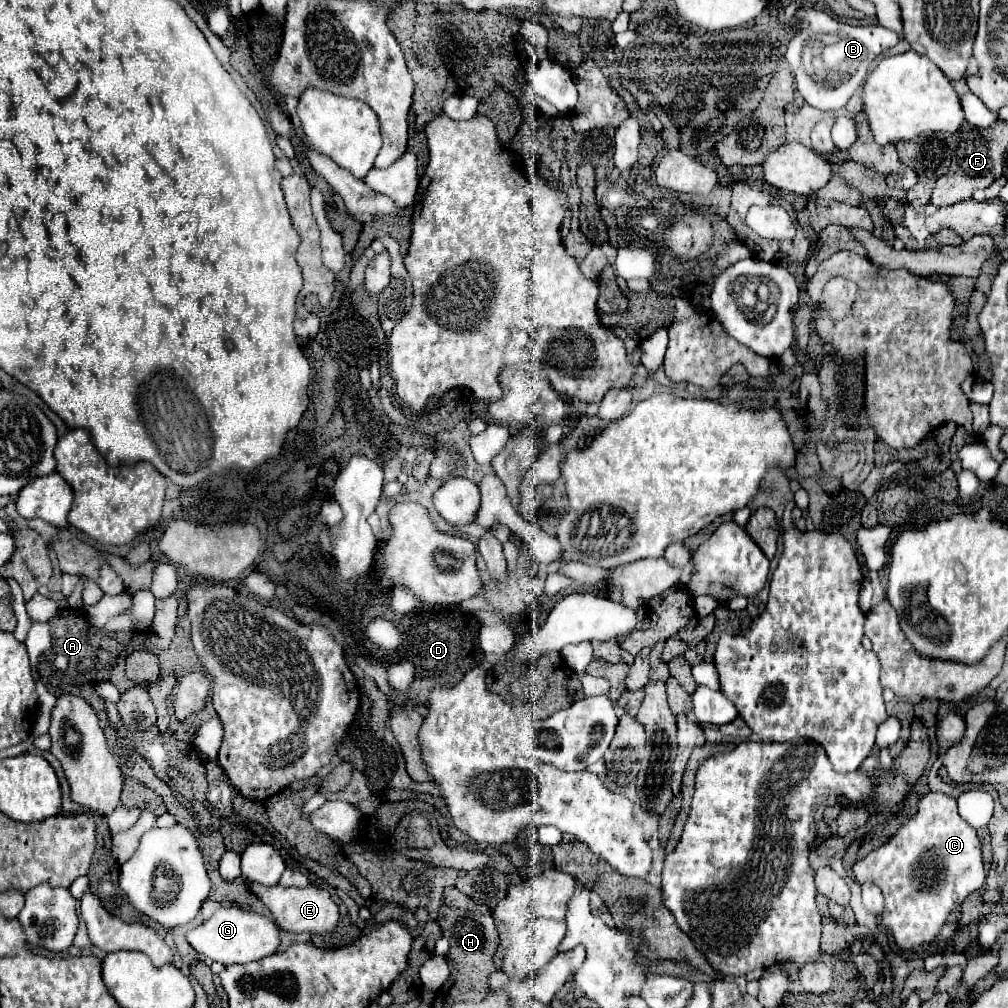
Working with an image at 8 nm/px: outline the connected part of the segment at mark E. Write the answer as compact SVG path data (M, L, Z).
M250 882L248 888L254 896L258 896L266 904L266 908L274 914L274 920L282 930L326 934L326 932L332 932L338 924L338 916L340 916L338 906L334 904L334 900L330 898L330 892L326 888L318 888L314 884L308 884L306 888L296 888L296 886L284 888L280 884L260 886L260 884L254 884L254 882Z

